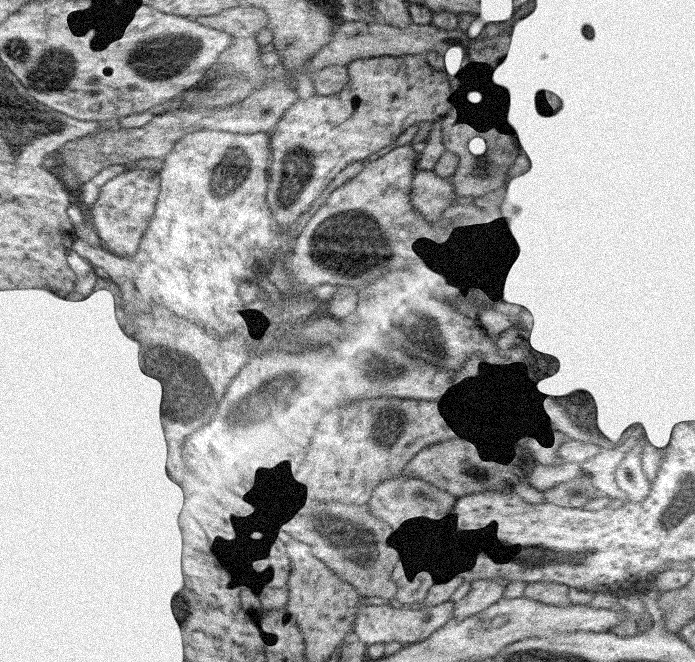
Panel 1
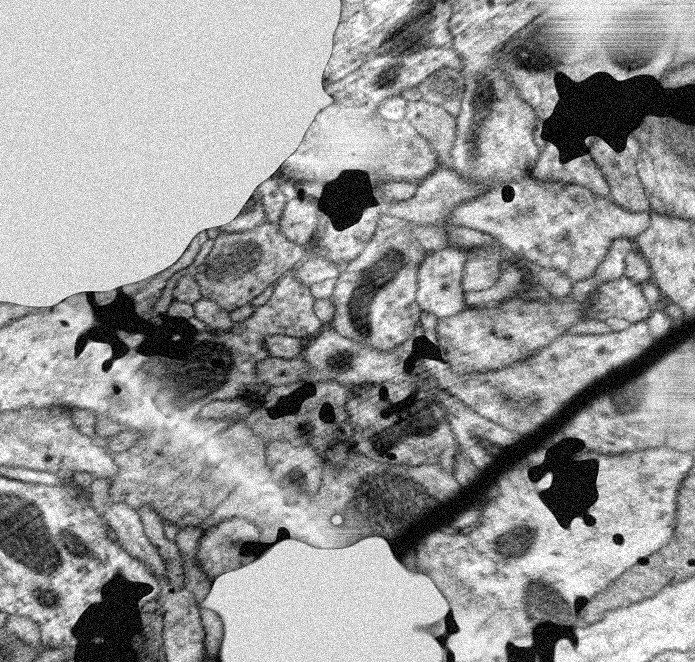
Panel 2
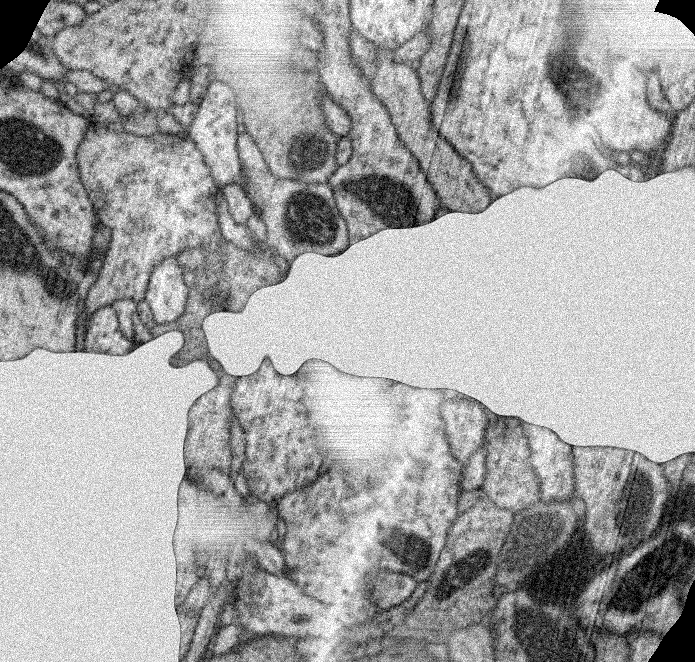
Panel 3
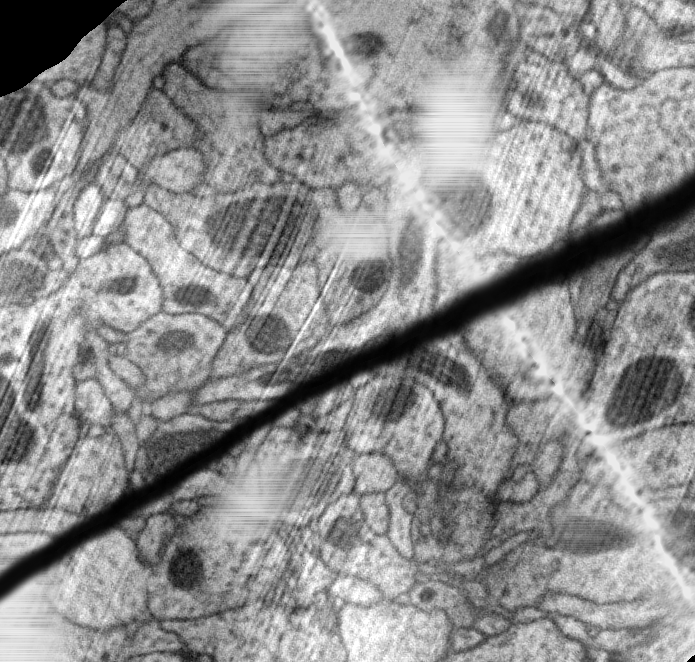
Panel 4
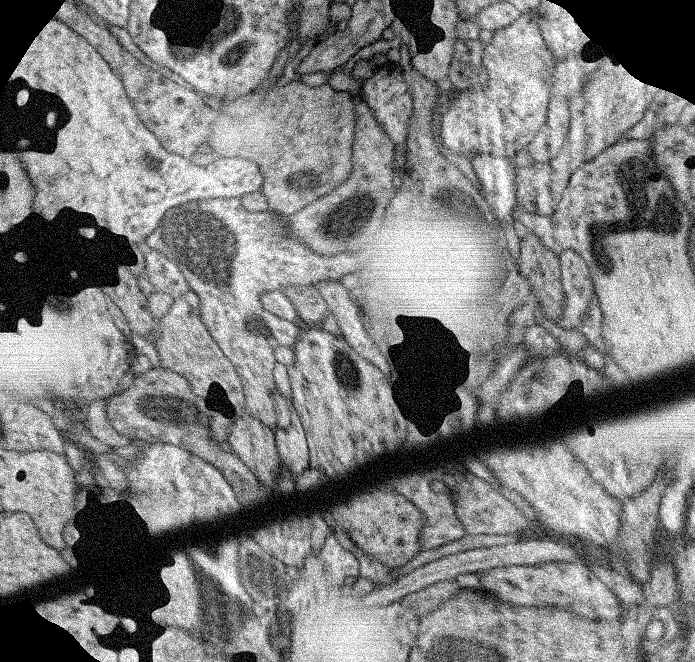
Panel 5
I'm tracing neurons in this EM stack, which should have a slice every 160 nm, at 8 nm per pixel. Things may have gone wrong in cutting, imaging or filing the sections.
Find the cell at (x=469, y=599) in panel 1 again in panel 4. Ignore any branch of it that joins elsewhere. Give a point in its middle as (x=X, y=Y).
(x=86, y=205)

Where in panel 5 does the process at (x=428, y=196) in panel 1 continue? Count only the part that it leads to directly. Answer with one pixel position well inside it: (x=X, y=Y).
(x=259, y=447)

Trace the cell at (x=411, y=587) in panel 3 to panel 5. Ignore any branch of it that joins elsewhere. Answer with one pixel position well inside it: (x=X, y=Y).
(x=387, y=525)

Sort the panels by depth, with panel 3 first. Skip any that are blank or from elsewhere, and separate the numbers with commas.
3, 5, 2, 4, 1

